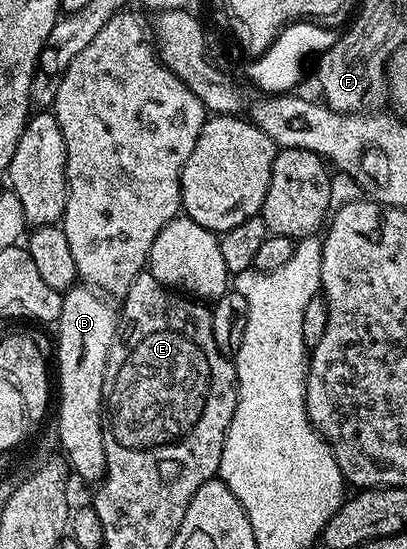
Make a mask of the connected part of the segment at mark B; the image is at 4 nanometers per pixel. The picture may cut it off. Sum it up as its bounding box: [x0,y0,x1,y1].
[56,286,120,486]

